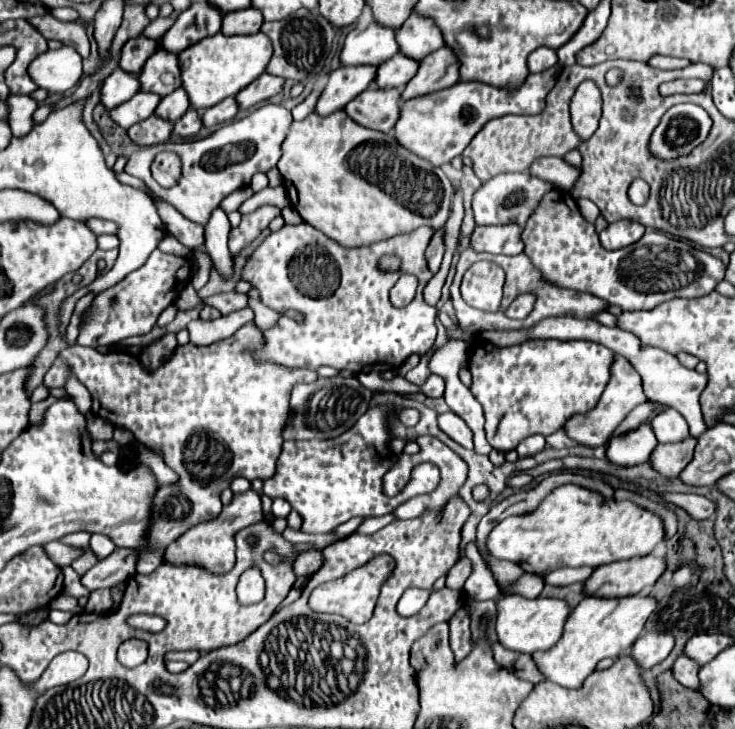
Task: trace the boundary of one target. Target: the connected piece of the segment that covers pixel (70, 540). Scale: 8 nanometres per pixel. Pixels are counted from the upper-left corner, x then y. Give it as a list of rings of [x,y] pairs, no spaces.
[[[73,533],[69,537],[63,537],[61,543],[69,545],[69,547],[75,547],[75,549],[87,549],[89,547],[89,539],[91,539],[89,533]]]

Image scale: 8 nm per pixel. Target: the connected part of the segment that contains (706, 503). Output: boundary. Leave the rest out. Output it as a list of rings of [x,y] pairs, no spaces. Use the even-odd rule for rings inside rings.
[[[663,493],[663,499],[667,503],[683,507],[693,519],[713,519],[715,517],[717,505],[711,499],[703,497],[703,495],[695,495],[695,493]]]

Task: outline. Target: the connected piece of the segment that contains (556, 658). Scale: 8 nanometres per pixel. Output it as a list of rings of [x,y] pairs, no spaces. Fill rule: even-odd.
[[[643,593],[615,599],[585,597],[569,615],[561,641],[545,653],[533,653],[533,659],[537,661],[537,667],[545,673],[549,681],[567,689],[579,689],[583,681],[595,671],[601,659],[617,659],[623,651],[633,647],[635,639],[645,627],[645,621],[655,609],[657,599]]]

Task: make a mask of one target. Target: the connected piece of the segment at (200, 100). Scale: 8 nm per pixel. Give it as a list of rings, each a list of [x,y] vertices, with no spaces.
[[[265,33],[253,35],[223,35],[201,39],[189,49],[181,51],[181,79],[195,109],[209,109],[227,97],[235,97],[251,81],[255,81],[267,67],[273,55],[271,39]]]

